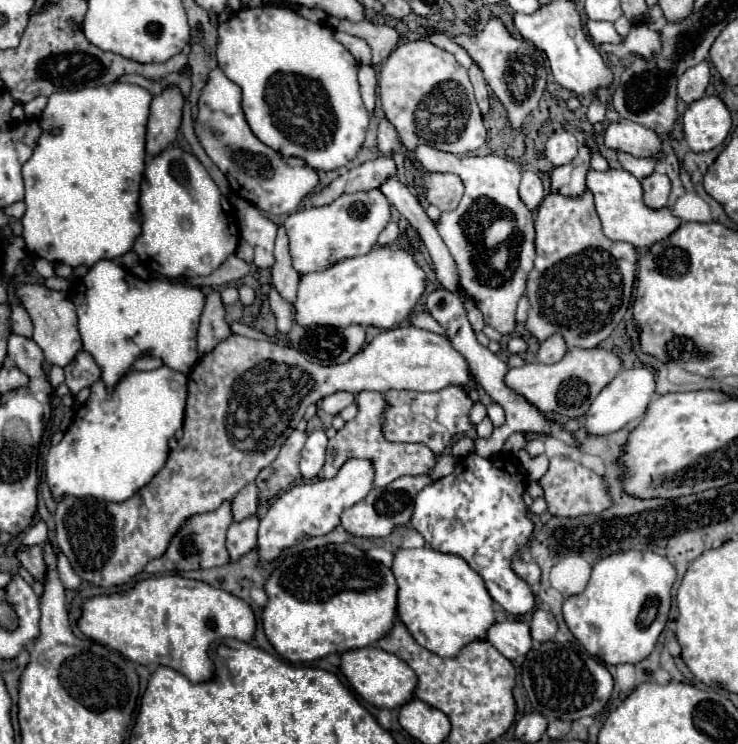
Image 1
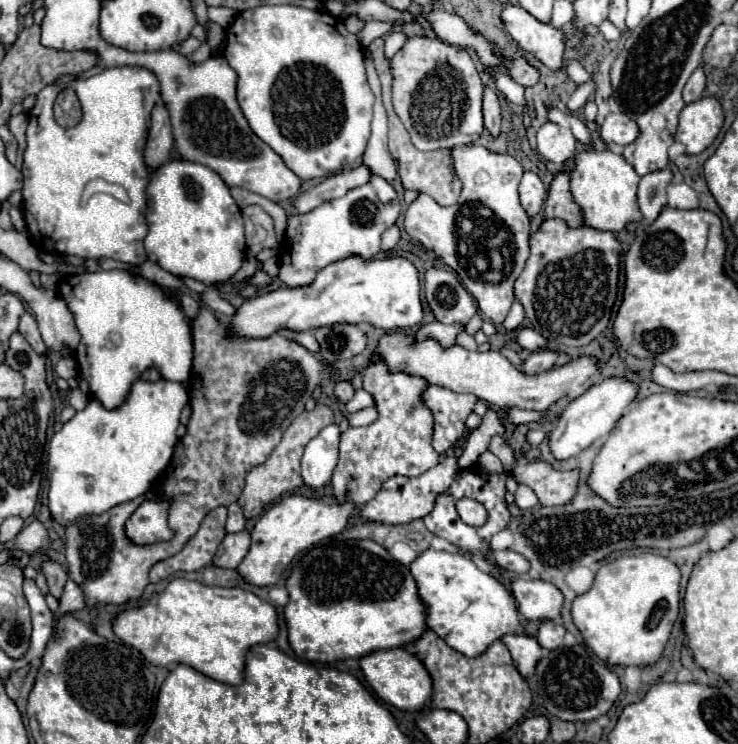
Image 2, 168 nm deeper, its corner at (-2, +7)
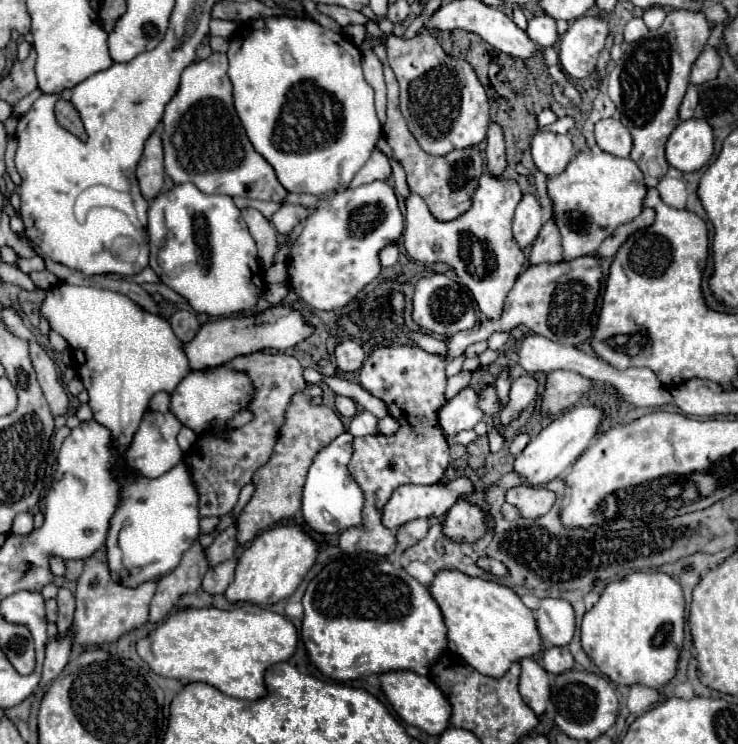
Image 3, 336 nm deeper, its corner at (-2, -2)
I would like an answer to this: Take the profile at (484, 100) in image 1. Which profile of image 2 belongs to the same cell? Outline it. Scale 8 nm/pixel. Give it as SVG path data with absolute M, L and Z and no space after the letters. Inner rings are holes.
M485 88L483 96L483 116L485 116L485 128L491 132L493 138L497 138L501 130L501 106L497 94L489 88Z

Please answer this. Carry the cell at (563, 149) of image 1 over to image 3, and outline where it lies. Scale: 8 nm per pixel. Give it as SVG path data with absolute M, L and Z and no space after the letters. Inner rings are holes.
M543 131L531 141L533 163L549 177L555 177L565 171L571 157L575 157L573 143L567 135L557 135L551 131Z

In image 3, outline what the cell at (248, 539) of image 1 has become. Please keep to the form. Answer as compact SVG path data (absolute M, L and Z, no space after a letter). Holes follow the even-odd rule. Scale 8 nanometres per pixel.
M231 557L231 559L215 565L213 569L209 569L203 577L203 589L211 595L225 593L225 589L229 587L229 583L235 577L235 565L237 565L237 559Z

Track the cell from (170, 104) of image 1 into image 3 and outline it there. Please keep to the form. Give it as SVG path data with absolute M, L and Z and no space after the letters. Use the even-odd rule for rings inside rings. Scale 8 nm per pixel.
M153 131L145 143L145 153L137 165L137 181L145 199L153 199L163 189L163 143L157 131Z

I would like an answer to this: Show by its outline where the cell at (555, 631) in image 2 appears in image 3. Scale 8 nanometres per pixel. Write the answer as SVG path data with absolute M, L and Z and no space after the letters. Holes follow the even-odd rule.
M551 647L543 651L543 669L551 675L559 675L573 667L573 657L567 647Z

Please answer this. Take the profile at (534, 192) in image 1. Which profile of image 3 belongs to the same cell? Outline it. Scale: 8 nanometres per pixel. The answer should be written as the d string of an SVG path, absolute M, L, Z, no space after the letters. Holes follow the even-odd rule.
M527 193L517 205L515 219L513 219L513 235L517 243L525 249L535 241L539 235L539 229L543 227L543 209L535 195Z

